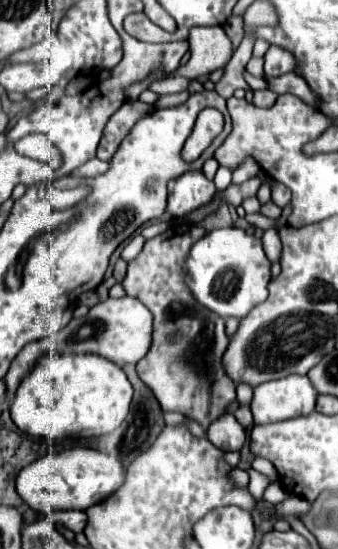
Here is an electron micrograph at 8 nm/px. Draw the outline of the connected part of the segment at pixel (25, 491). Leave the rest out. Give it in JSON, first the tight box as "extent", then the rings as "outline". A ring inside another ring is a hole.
{"extent":[17,448,125,514],"outline":[[[71,448],[59,454],[47,454],[25,466],[17,476],[17,490],[33,510],[51,514],[55,510],[87,510],[117,492],[123,482],[125,466],[119,458],[93,448]]]}

